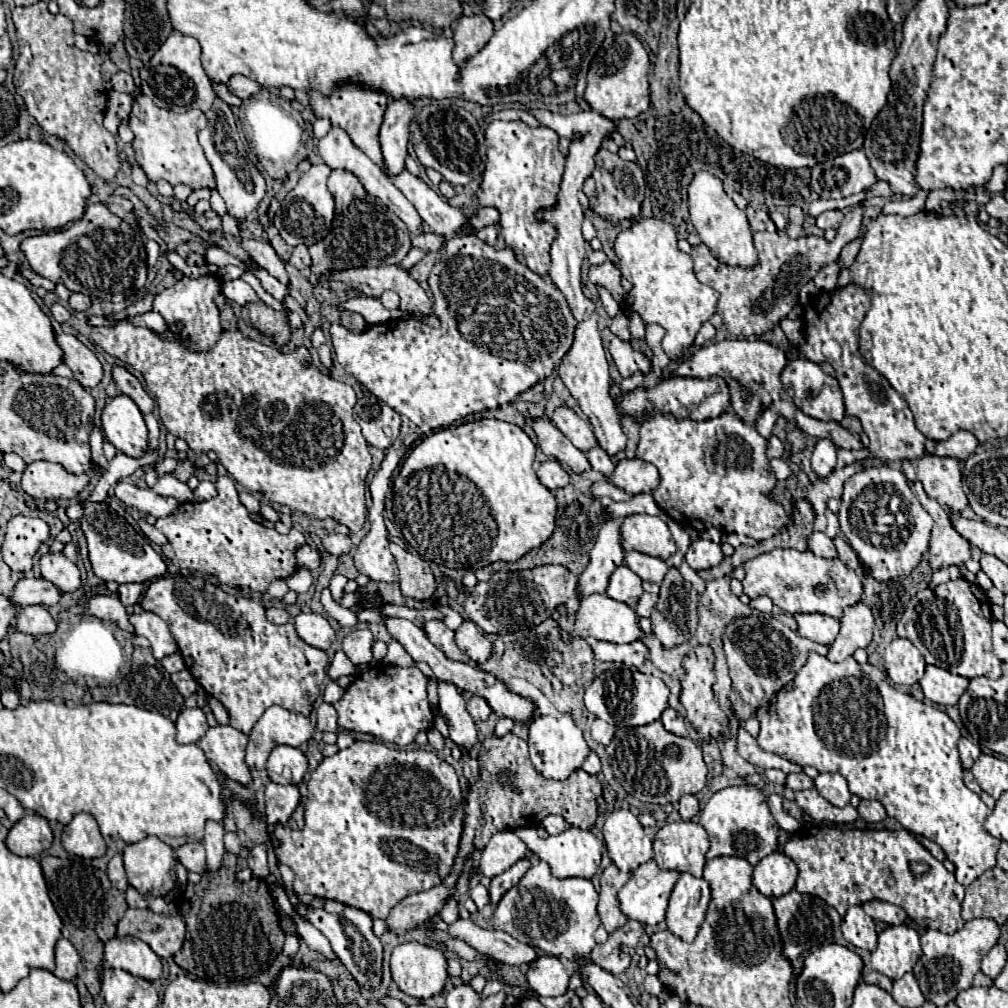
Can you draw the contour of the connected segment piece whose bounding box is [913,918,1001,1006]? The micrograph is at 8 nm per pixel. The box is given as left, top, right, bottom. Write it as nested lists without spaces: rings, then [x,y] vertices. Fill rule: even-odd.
[[[991,918],[969,920],[965,924],[965,928],[961,928],[955,934],[927,930],[921,936],[923,956],[919,958],[919,962],[913,968],[913,974],[917,976],[917,982],[919,982],[923,996],[937,1006],[945,1006],[947,1002],[955,1000],[955,996],[961,990],[971,986],[973,976],[979,972],[981,958],[999,942],[999,936],[1001,936],[1001,928]]]

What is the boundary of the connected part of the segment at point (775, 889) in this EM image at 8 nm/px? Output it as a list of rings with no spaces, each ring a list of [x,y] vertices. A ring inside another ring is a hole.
[[[775,850],[759,860],[753,870],[753,884],[767,898],[777,898],[791,892],[795,888],[795,880],[797,866],[781,850]]]

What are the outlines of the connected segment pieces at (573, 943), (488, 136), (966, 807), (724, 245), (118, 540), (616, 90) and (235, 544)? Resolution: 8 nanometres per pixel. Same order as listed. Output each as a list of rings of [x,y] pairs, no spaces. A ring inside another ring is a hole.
[[[535,860],[527,874],[513,886],[493,910],[493,928],[511,934],[515,940],[535,946],[545,954],[567,960],[585,960],[595,948],[595,930],[599,928],[597,892],[591,880],[565,878],[559,880],[549,872],[549,864]]]
[[[493,120],[485,128],[485,144],[487,144],[487,164],[483,172],[483,180],[479,184],[479,190],[473,194],[473,202],[477,206],[493,206],[499,210],[499,242],[507,248],[511,248],[519,262],[527,264],[533,272],[539,276],[545,276],[551,266],[551,244],[557,236],[557,230],[551,222],[539,220],[535,214],[537,210],[549,210],[557,204],[559,196],[559,184],[565,170],[565,156],[559,152],[559,136],[555,130],[547,126],[531,128],[521,120],[515,122],[503,122]]]
[[[809,652],[807,656],[807,662],[805,666],[795,674],[795,678],[783,686],[779,690],[779,694],[775,698],[769,698],[767,700],[767,706],[761,706],[755,710],[755,718],[759,720],[759,734],[757,734],[757,744],[765,750],[765,752],[771,752],[771,754],[777,754],[789,762],[797,762],[799,766],[813,766],[817,768],[819,772],[839,772],[843,778],[847,778],[849,782],[849,790],[851,794],[859,796],[859,798],[867,798],[867,800],[877,800],[885,806],[887,814],[891,818],[897,818],[905,830],[909,832],[915,832],[915,834],[921,834],[933,842],[937,842],[945,856],[955,864],[955,878],[959,884],[963,886],[969,886],[977,876],[981,876],[981,872],[989,870],[995,866],[995,854],[999,850],[999,840],[993,838],[985,828],[983,828],[983,822],[985,818],[991,814],[991,810],[983,804],[983,800],[971,792],[965,784],[963,784],[963,768],[961,768],[961,760],[959,760],[959,752],[957,752],[957,740],[959,740],[959,728],[955,726],[955,722],[939,708],[933,708],[933,706],[927,706],[919,700],[915,700],[911,694],[905,694],[905,692],[899,692],[897,688],[893,688],[889,682],[887,682],[887,674],[881,672],[879,668],[871,666],[871,664],[857,664],[857,660],[853,656],[849,656],[847,660],[843,662],[831,662],[827,660],[825,656],[819,656],[817,652]]]
[[[697,172],[689,186],[689,212],[691,222],[701,238],[701,242],[725,264],[739,268],[757,266],[757,248],[753,246],[753,232],[747,222],[745,212],[741,212],[735,202],[725,194],[719,178],[709,172]]]
[[[87,502],[83,506],[79,528],[85,534],[89,562],[97,578],[105,582],[113,580],[117,584],[127,584],[127,582],[149,582],[167,574],[163,558],[151,548],[147,538],[137,534],[135,528],[123,516],[119,516],[115,508],[111,508],[107,502]]]
[[[631,32],[615,34],[611,40],[605,38],[589,66],[585,90],[587,104],[595,112],[601,112],[601,116],[609,116],[609,120],[639,116],[649,108],[649,68],[649,54]]]
[[[229,476],[217,478],[217,496],[215,498],[211,498],[207,502],[179,504],[179,508],[171,516],[159,518],[155,526],[167,536],[169,544],[173,546],[173,550],[175,550],[173,562],[179,568],[211,574],[221,584],[235,586],[235,588],[249,588],[251,592],[265,592],[273,580],[291,576],[295,572],[295,556],[293,554],[297,548],[301,548],[305,544],[303,532],[299,532],[295,528],[291,528],[291,532],[287,536],[283,536],[275,528],[267,528],[267,526],[253,522],[249,518],[247,508],[241,504],[241,500],[237,496],[235,481],[231,480]]]

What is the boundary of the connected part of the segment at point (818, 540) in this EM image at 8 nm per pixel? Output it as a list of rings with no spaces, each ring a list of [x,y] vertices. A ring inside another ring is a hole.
[[[813,532],[809,536],[809,550],[821,558],[837,558],[837,550],[835,550],[833,540],[827,538],[823,532]]]

